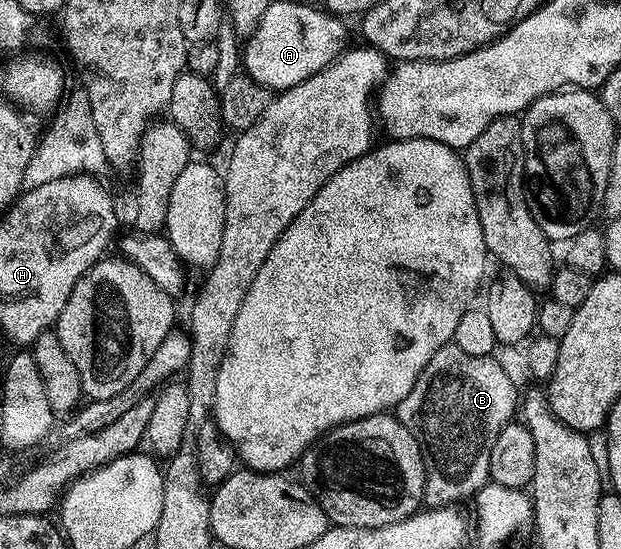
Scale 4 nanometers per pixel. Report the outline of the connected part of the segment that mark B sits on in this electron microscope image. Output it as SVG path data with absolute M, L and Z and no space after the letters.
M454 343L443 345L429 359L429 363L421 371L417 383L413 383L413 391L405 395L405 399L397 406L399 422L417 439L423 452L423 466L427 469L427 478L423 488L423 505L438 507L461 503L465 497L474 498L475 494L488 484L489 454L493 452L493 443L497 443L497 435L506 425L512 424L517 406L521 401L521 393L515 390L515 381L507 374L507 369L494 356L478 357L461 351Z

